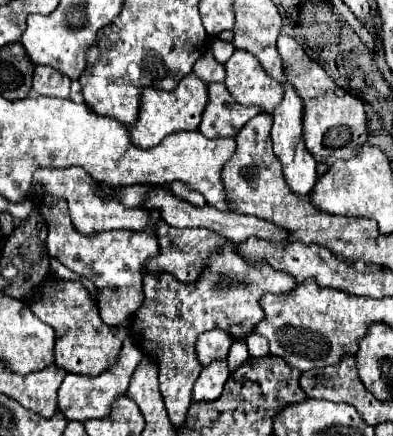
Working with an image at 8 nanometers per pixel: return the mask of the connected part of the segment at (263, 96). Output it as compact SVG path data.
M234 51L226 67L226 87L240 105L256 105L262 111L274 111L282 101L282 85L266 75L254 55Z

